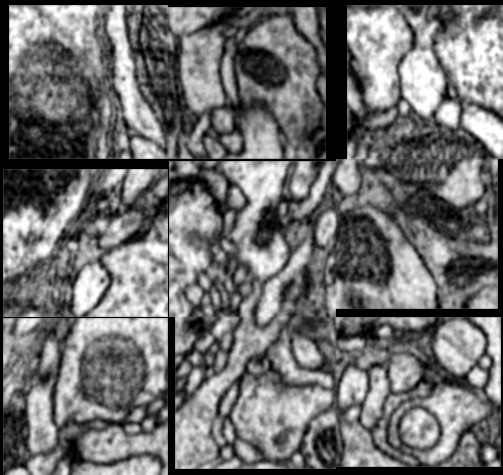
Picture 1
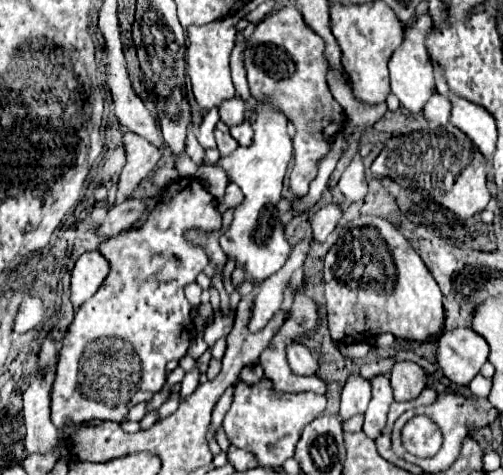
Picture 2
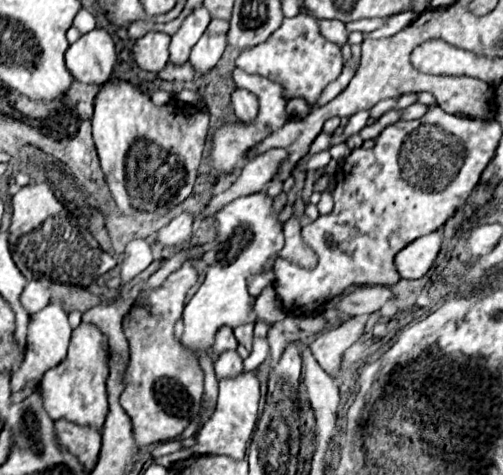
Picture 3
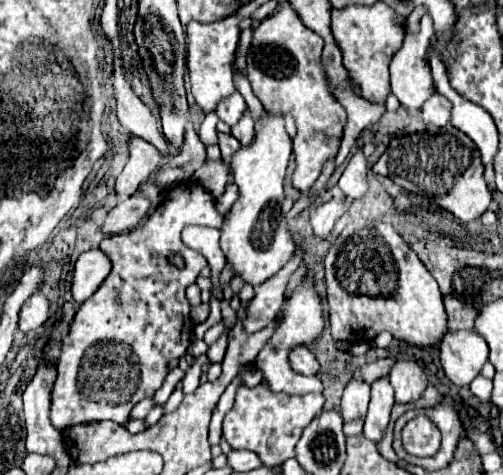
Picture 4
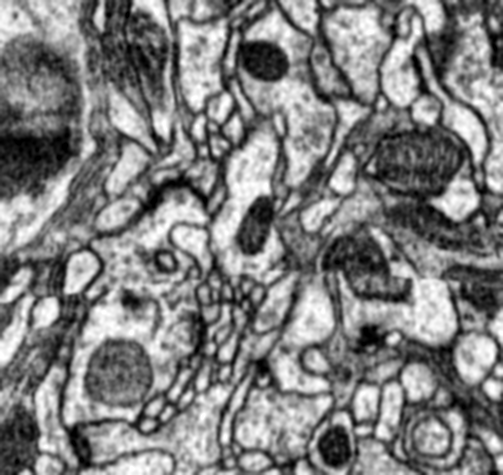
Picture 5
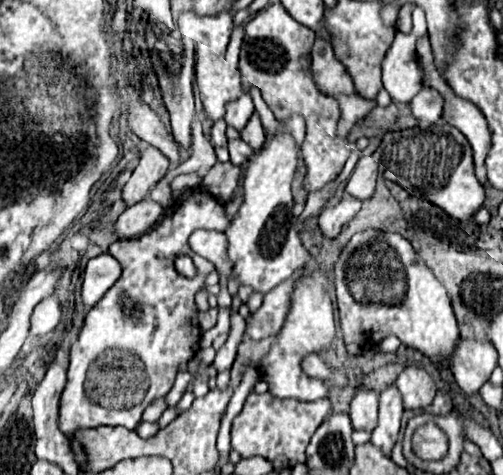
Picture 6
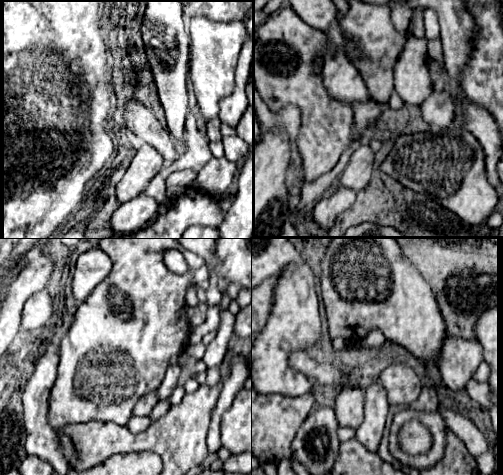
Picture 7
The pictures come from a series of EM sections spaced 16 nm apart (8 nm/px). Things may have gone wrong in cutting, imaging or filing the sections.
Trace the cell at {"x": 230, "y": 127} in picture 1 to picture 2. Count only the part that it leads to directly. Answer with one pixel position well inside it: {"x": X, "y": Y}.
{"x": 232, "y": 111}

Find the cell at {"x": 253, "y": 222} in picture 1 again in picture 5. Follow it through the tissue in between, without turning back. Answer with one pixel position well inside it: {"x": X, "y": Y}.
{"x": 246, "y": 244}

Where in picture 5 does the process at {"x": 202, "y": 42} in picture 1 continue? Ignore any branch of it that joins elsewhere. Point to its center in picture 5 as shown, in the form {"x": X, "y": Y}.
{"x": 201, "y": 46}

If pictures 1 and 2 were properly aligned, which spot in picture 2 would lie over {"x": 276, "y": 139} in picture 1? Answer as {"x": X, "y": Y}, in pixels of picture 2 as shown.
{"x": 285, "y": 132}

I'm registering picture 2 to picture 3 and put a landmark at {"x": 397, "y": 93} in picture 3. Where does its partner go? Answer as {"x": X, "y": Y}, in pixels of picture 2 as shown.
{"x": 162, "y": 422}

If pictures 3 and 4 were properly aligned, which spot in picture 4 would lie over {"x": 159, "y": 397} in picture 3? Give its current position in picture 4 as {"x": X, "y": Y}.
{"x": 286, "y": 56}

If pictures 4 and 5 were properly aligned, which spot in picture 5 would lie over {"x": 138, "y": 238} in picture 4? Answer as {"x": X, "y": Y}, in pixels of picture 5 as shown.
{"x": 127, "y": 238}

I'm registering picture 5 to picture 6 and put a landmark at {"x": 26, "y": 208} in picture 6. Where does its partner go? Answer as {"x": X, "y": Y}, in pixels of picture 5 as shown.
{"x": 6, "y": 203}

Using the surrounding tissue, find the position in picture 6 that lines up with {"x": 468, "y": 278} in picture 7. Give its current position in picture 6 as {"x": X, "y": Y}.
{"x": 483, "y": 282}

